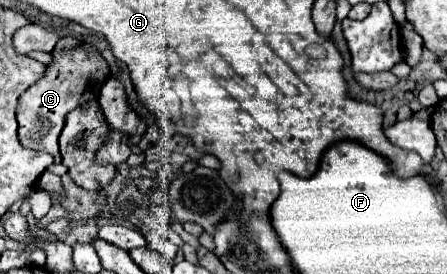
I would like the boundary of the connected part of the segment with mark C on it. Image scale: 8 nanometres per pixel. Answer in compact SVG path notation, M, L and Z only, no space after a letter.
M83 45L69 51L53 51L51 55L53 61L47 65L45 75L33 87L21 93L17 105L17 121L21 145L53 155L57 163L57 139L65 125L65 115L81 103L93 97L97 99L103 81L109 77L109 65L91 45Z

